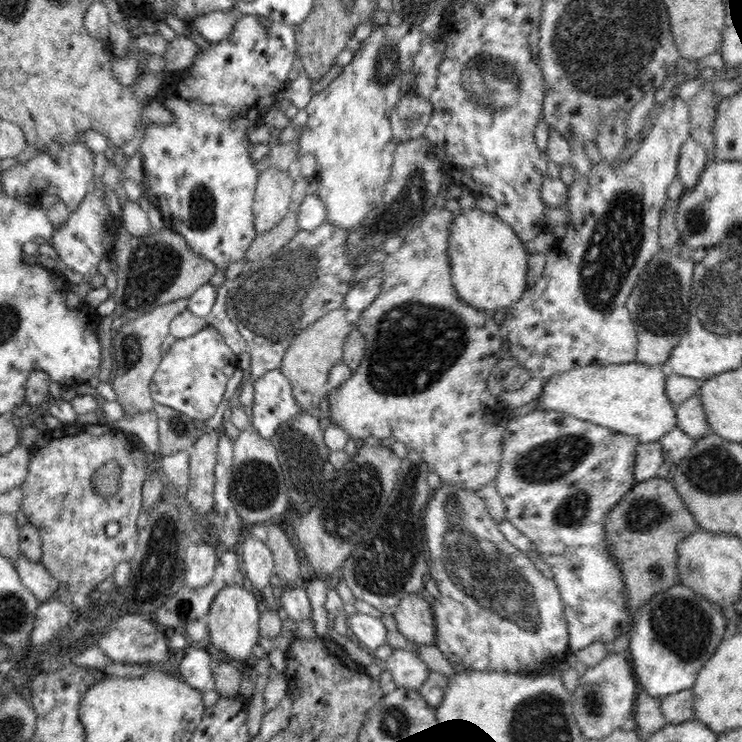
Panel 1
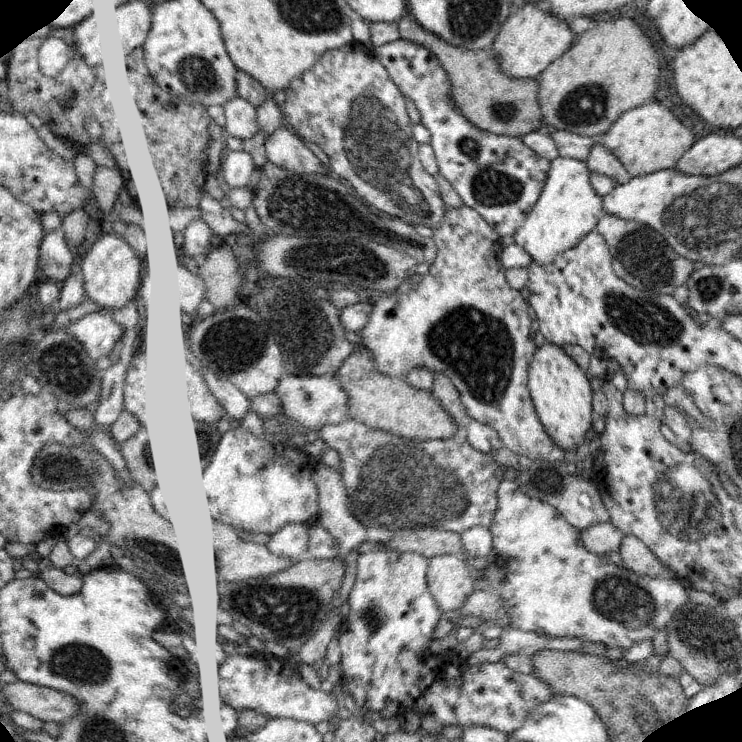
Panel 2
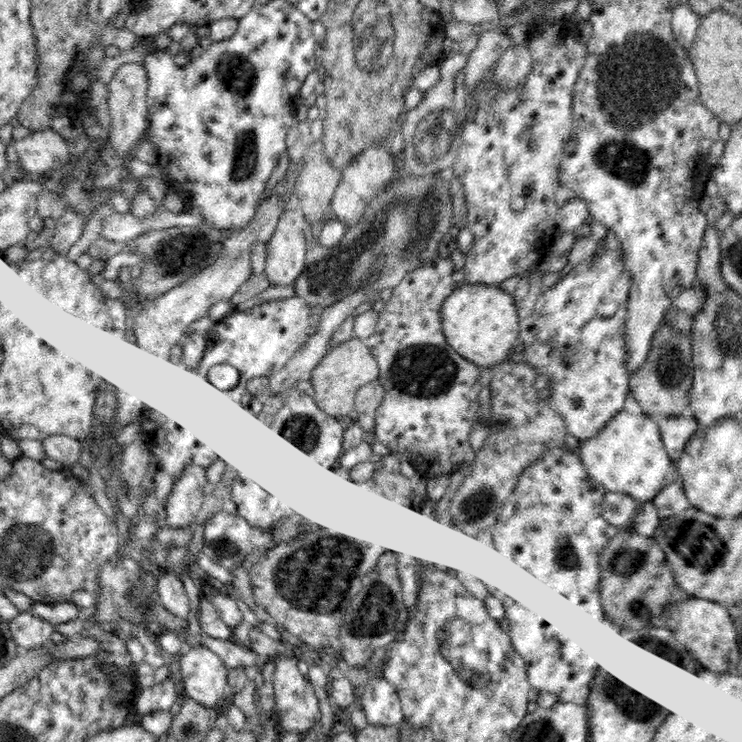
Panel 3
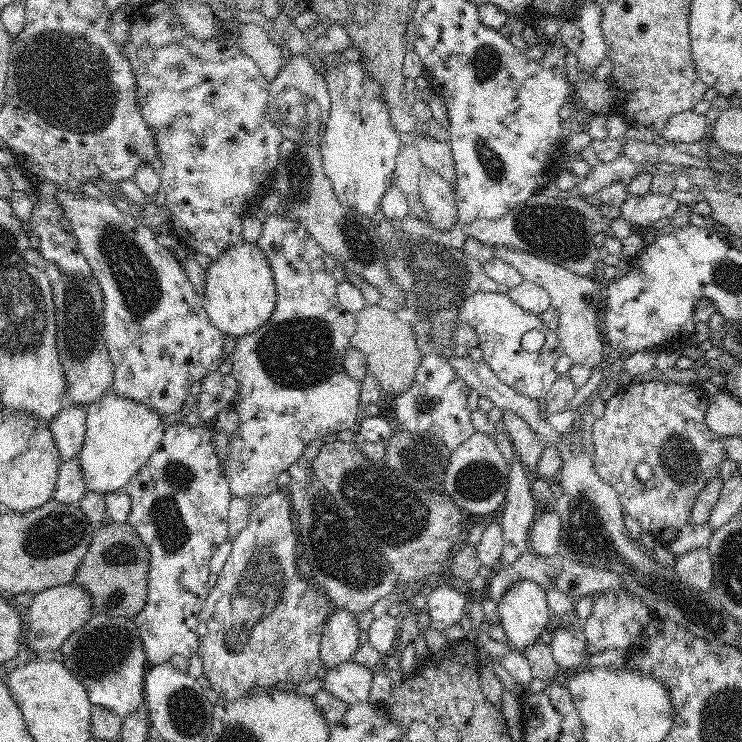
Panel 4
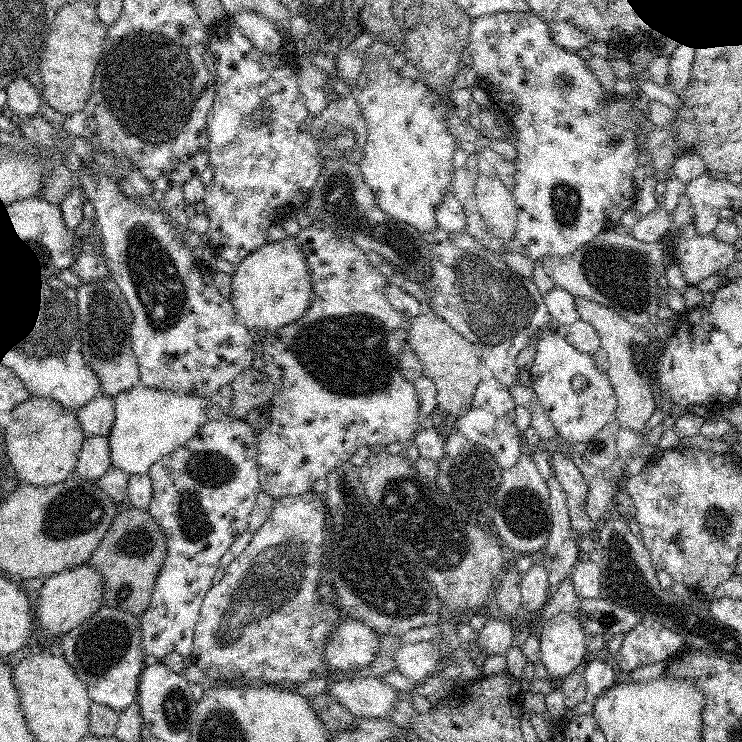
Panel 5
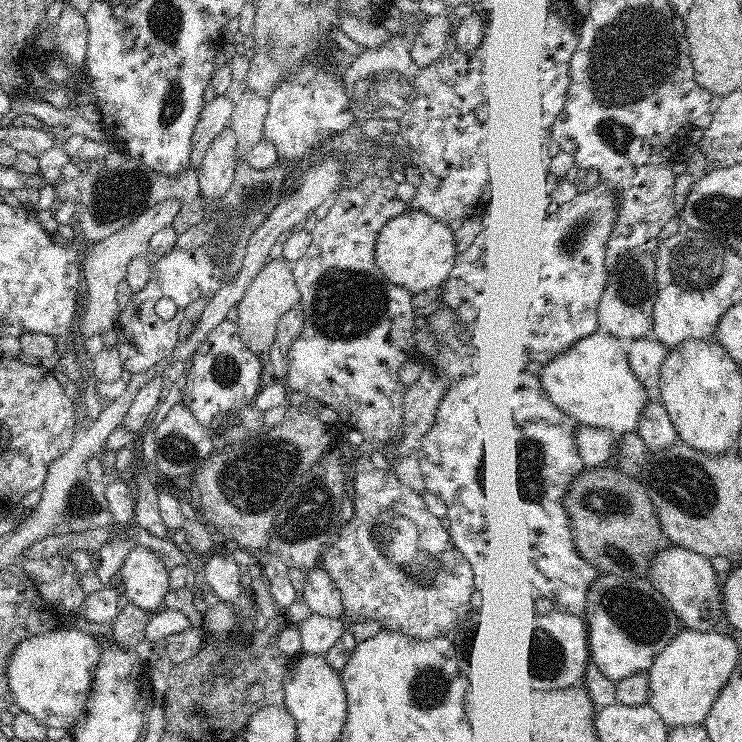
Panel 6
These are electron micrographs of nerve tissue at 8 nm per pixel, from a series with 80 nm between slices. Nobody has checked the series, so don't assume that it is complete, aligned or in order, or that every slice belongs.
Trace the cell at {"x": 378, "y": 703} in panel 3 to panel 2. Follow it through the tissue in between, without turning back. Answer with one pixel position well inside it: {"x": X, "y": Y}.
{"x": 288, "y": 151}

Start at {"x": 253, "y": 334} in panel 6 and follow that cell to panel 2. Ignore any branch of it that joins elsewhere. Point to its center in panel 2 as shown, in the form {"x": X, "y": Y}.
{"x": 388, "y": 402}

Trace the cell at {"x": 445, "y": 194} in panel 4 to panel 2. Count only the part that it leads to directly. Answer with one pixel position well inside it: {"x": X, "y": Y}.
{"x": 452, "y": 585}

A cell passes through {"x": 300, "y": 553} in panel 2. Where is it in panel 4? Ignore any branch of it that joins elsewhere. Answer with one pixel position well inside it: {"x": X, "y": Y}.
{"x": 530, "y": 297}

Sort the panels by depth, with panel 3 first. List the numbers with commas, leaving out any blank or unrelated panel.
3, 6, 4, 5, 1, 2

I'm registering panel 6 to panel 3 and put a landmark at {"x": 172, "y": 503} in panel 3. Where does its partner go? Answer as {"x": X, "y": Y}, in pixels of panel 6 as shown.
{"x": 136, "y": 402}

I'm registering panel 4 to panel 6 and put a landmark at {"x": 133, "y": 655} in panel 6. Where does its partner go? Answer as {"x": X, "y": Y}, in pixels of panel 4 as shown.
{"x": 538, "y": 696}

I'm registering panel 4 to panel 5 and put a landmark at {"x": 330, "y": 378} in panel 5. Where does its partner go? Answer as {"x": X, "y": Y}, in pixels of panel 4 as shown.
{"x": 288, "y": 376}

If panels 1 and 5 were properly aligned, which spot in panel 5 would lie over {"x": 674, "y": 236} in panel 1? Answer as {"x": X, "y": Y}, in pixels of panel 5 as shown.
{"x": 92, "y": 257}

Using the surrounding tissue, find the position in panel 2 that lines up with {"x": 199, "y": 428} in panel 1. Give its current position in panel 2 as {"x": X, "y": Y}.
{"x": 217, "y": 427}

